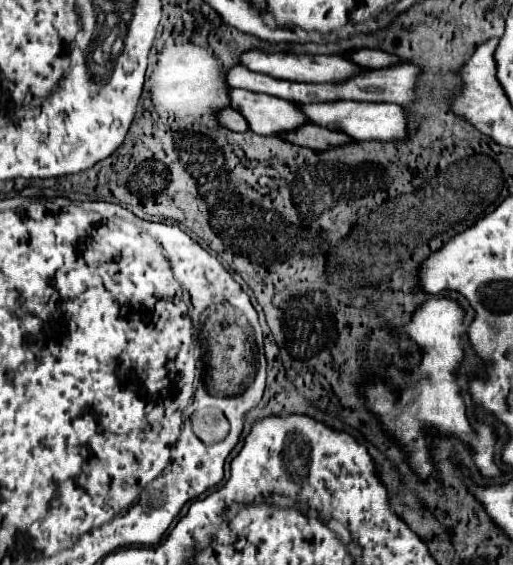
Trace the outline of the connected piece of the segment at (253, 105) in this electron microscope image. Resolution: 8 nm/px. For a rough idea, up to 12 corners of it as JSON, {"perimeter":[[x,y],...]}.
{"perimeter":[[231,88],[231,106],[257,134],[309,122],[299,104]]}

